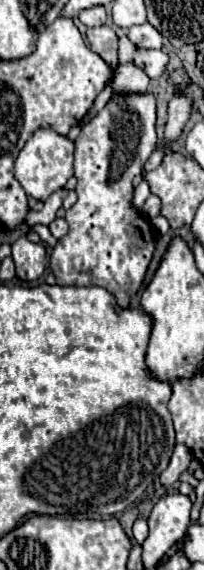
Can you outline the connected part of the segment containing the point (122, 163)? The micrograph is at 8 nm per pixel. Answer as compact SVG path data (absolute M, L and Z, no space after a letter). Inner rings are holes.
M148 91L142 95L114 93L110 103L82 127L82 133L76 139L76 153L74 153L78 201L66 211L64 217L70 225L68 235L64 235L56 243L50 255L50 267L56 275L58 285L78 285L78 287L100 285L118 299L120 307L130 305L130 299L136 295L146 275L156 245L156 235L150 227L150 221L142 213L138 213L136 207L132 205L134 197L132 179L142 171L154 147L156 147L156 99Z

